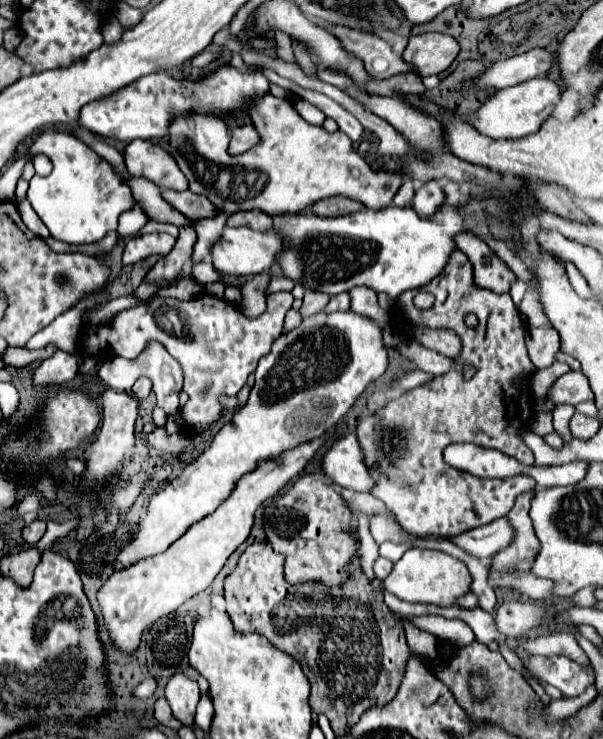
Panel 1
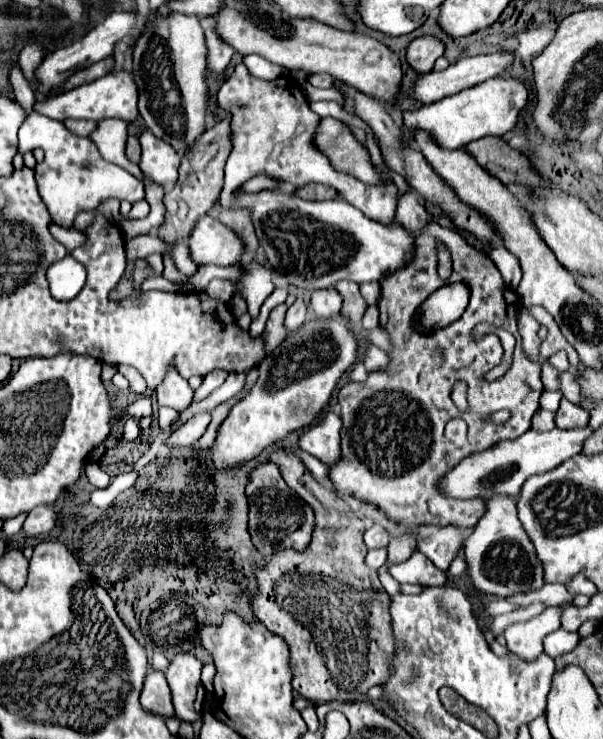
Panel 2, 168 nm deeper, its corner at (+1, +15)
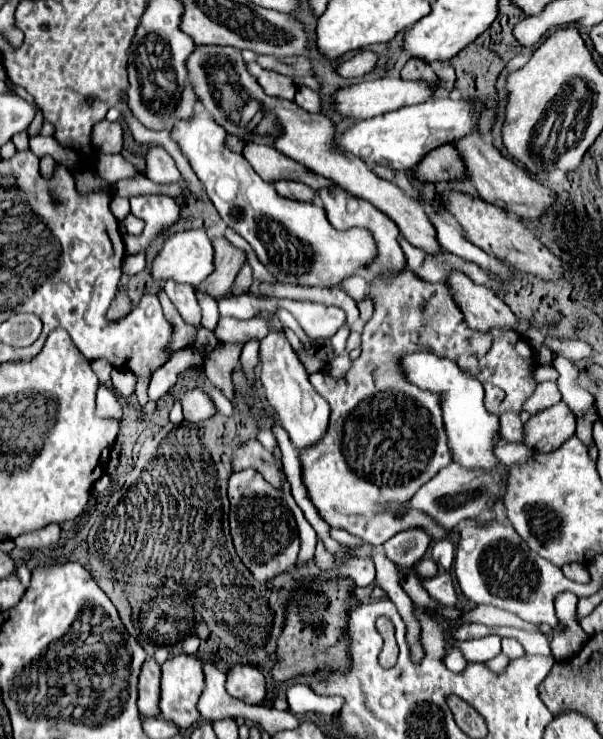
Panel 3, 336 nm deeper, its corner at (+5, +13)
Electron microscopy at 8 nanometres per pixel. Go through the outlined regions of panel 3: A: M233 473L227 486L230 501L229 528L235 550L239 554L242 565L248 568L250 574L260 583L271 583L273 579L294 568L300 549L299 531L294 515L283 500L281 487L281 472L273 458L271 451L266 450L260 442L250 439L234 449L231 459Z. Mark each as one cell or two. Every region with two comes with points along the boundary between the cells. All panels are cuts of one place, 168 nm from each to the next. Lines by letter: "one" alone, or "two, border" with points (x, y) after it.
A: two, border (233, 473), (251, 467), (278, 489)

